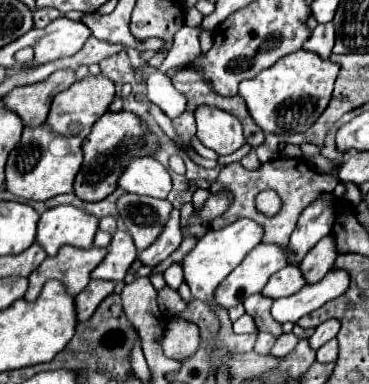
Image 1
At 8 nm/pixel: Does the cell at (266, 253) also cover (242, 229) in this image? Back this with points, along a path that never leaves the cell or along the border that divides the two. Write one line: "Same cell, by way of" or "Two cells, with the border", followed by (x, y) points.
Two cells, with the border (221, 285), (221, 282), (224, 282), (225, 278), (238, 265), (241, 265), (241, 262), (244, 262), (245, 256), (251, 250), (256, 249), (261, 243)

